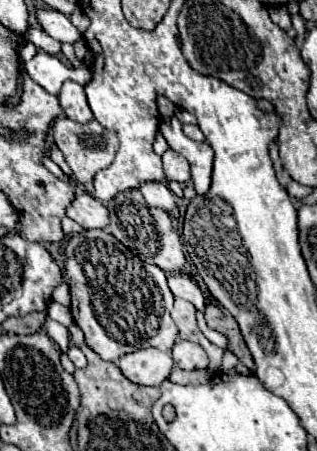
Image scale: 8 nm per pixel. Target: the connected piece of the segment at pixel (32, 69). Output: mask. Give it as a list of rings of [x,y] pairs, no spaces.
[[[37,52],[35,58],[25,64],[25,70],[49,94],[59,94],[59,88],[63,86],[65,80],[75,80],[81,86],[85,86],[93,78],[89,66],[81,64],[77,70],[67,68],[57,56],[51,56],[47,52]]]

